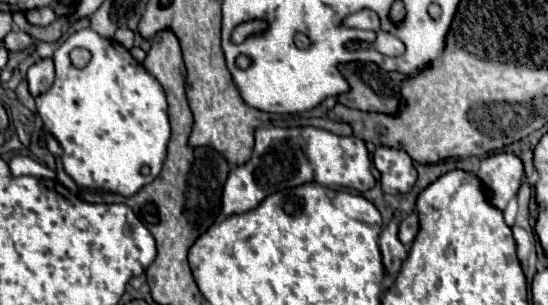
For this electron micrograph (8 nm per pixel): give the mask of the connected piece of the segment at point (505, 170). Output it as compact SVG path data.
M495 154L481 162L477 170L477 178L489 202L495 208L505 210L505 206L521 186L523 164L513 154Z

